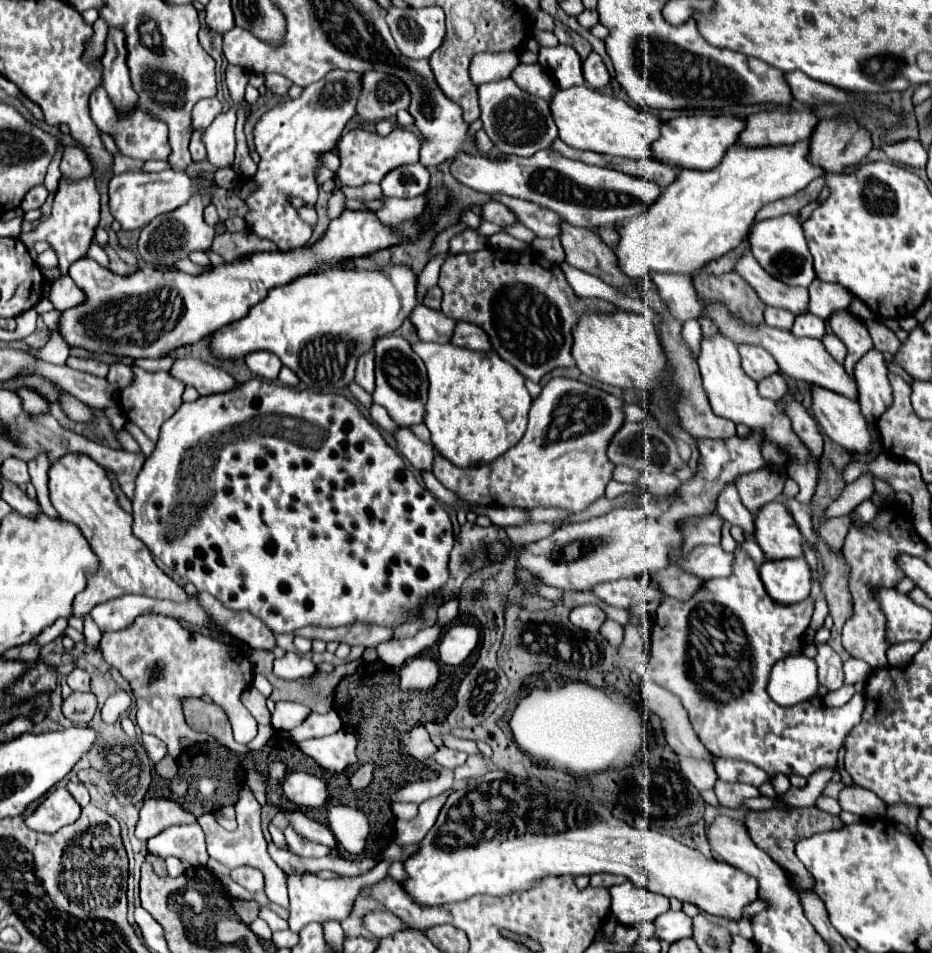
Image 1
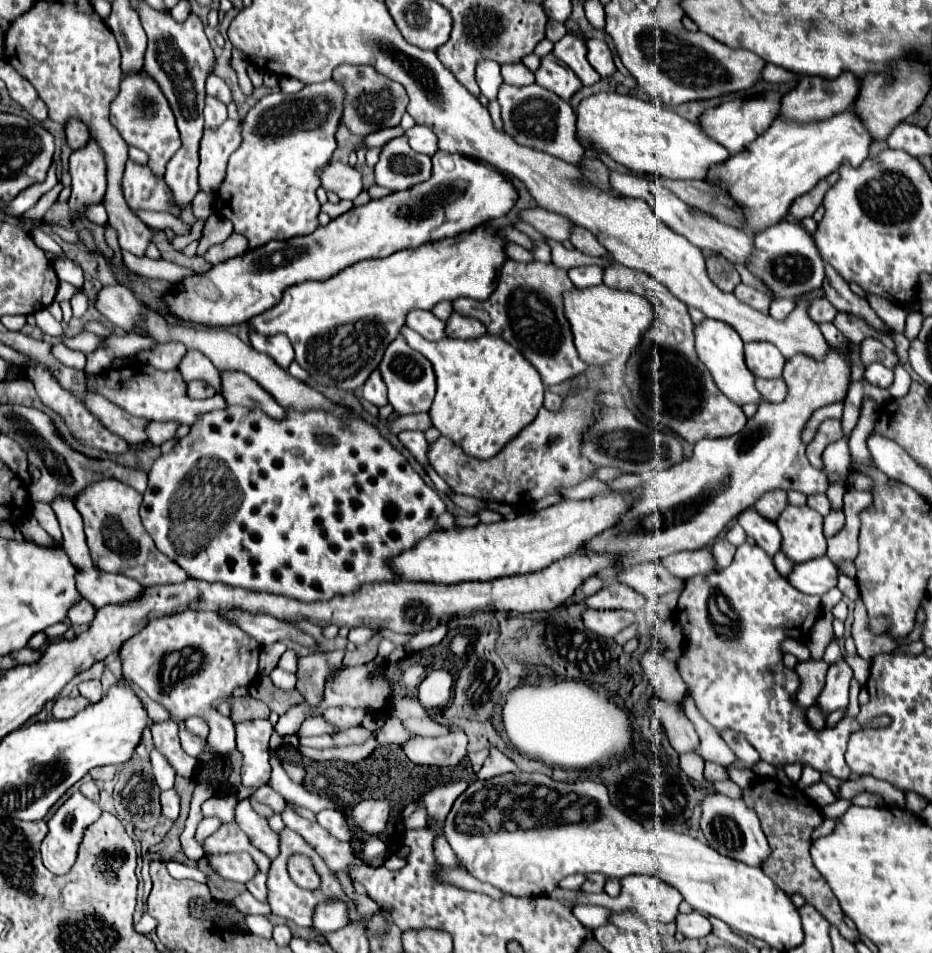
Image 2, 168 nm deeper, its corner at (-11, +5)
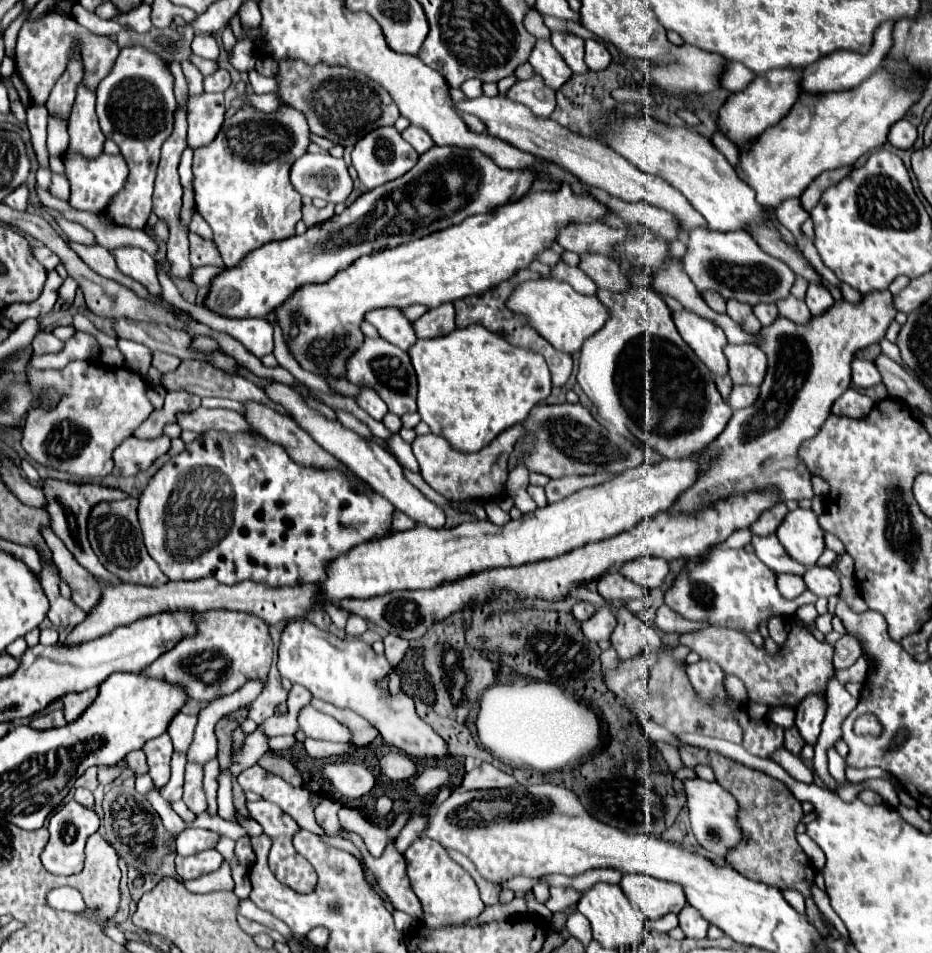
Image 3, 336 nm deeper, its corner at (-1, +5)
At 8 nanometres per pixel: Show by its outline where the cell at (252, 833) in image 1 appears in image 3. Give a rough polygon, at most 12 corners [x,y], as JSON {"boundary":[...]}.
{"boundary":[[187,828],[175,840],[177,854],[191,856],[215,848],[219,834]]}

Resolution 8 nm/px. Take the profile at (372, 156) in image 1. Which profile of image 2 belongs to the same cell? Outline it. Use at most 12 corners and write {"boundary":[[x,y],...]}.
{"boundary":[[413,126],[405,132],[415,152],[433,156],[437,136],[427,126]]}

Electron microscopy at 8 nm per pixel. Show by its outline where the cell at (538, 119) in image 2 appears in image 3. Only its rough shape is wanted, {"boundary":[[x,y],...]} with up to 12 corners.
{"boundary":[[539,74],[509,88],[507,98],[549,116],[555,90]]}

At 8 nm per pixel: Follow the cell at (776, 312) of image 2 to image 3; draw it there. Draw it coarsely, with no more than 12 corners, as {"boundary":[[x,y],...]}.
{"boundary":[[757,304],[753,314],[763,326],[779,316],[775,304]]}

